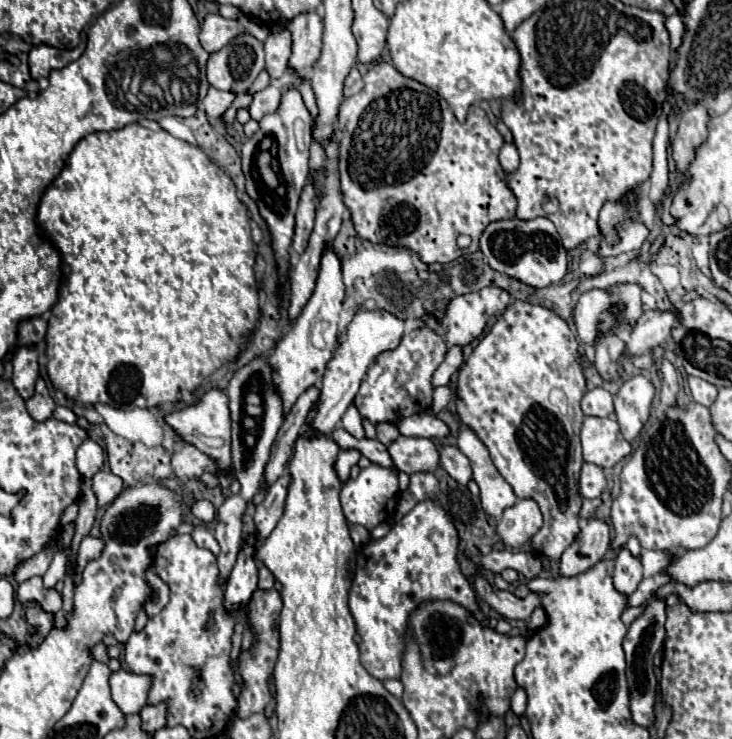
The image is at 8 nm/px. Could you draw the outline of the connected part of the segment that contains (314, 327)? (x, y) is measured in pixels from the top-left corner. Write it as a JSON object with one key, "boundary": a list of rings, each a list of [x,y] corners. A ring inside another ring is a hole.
{"boundary":[[[327,249],[321,259],[319,279],[311,299],[303,307],[301,315],[297,317],[289,333],[277,343],[273,355],[267,359],[273,371],[273,387],[283,403],[283,415],[291,411],[291,407],[295,405],[297,397],[303,391],[307,391],[309,387],[321,387],[325,367],[337,349],[337,335],[339,335],[337,327],[339,327],[339,311],[343,297],[345,297],[345,287],[343,287],[341,263],[339,257],[333,253],[333,249]]]}

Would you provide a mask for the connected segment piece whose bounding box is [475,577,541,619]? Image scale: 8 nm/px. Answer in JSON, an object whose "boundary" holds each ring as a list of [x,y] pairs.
{"boundary":[[[475,577],[475,591],[505,619],[529,619],[541,605],[539,593],[529,593],[525,599],[515,599],[511,591],[499,591],[491,587],[483,577]]]}

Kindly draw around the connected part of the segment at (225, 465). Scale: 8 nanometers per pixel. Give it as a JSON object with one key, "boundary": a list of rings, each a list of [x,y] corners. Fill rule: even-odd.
{"boundary":[[[211,389],[199,399],[197,405],[187,407],[177,413],[171,413],[165,419],[179,433],[179,437],[183,441],[197,445],[201,451],[205,451],[213,459],[217,459],[221,471],[231,471],[231,433],[229,433],[231,421],[229,421],[229,403],[225,401],[223,391]]]}

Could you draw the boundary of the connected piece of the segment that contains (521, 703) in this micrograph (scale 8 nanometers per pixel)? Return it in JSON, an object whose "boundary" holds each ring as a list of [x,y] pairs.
{"boundary":[[[517,689],[511,697],[511,711],[521,717],[525,713],[525,691],[523,689]]]}

